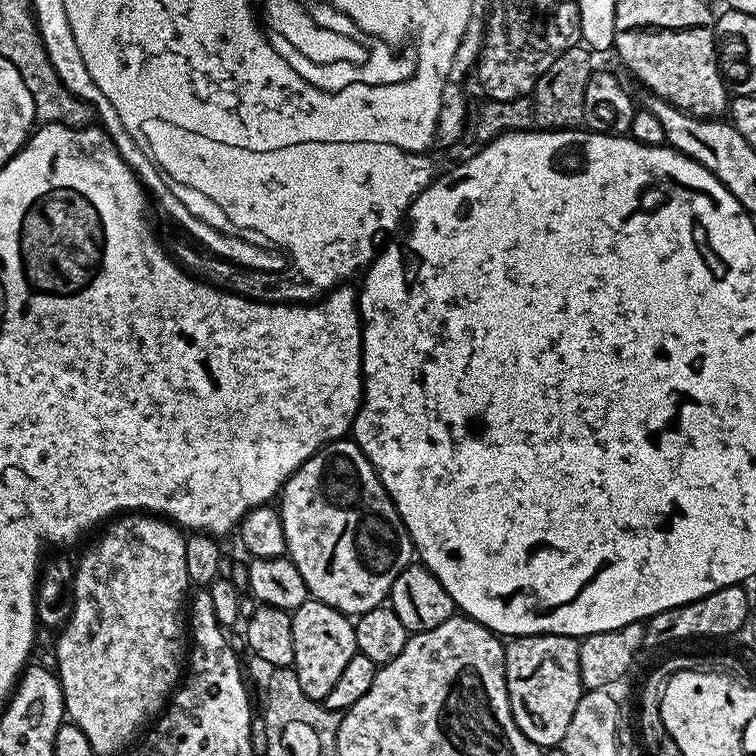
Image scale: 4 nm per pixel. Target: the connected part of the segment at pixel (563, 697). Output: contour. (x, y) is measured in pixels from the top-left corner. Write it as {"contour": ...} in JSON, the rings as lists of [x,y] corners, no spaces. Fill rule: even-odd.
{"contour":[[[518,636],[507,641],[504,650],[504,673],[506,674],[506,690],[510,698],[510,710],[514,714],[514,722],[530,742],[534,742],[542,750],[563,745],[566,729],[570,727],[570,718],[574,718],[574,710],[578,710],[580,697],[586,689],[578,670],[578,650],[580,640],[574,636]]]}

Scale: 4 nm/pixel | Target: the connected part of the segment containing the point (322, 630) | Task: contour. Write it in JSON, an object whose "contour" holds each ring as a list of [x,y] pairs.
{"contour":[[[313,598],[298,606],[291,613],[291,617],[296,659],[294,667],[298,682],[302,682],[302,690],[306,690],[311,700],[322,702],[326,694],[330,694],[334,682],[338,682],[346,662],[350,662],[350,658],[357,655],[356,629],[353,621],[344,613]]]}

